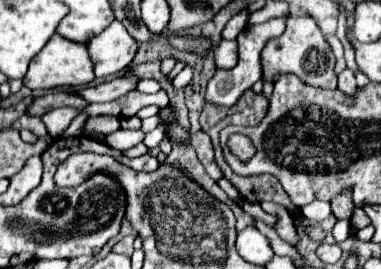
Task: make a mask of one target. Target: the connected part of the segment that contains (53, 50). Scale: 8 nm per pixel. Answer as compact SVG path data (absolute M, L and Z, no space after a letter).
M53 35L51 43L47 43L47 47L39 51L37 59L29 63L29 71L23 77L23 85L31 91L37 91L37 89L55 89L55 87L81 87L91 83L93 79L95 75L85 45L73 43L61 35Z

